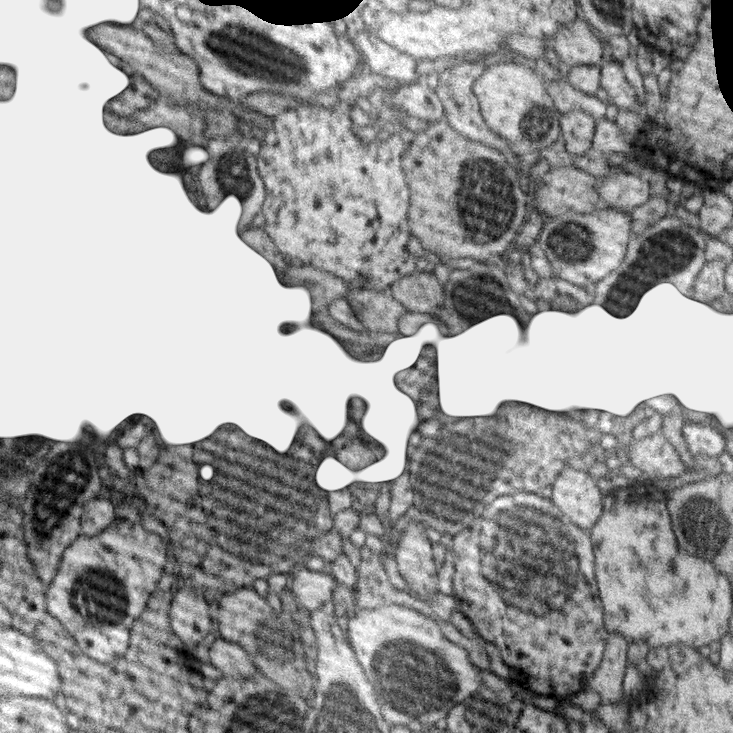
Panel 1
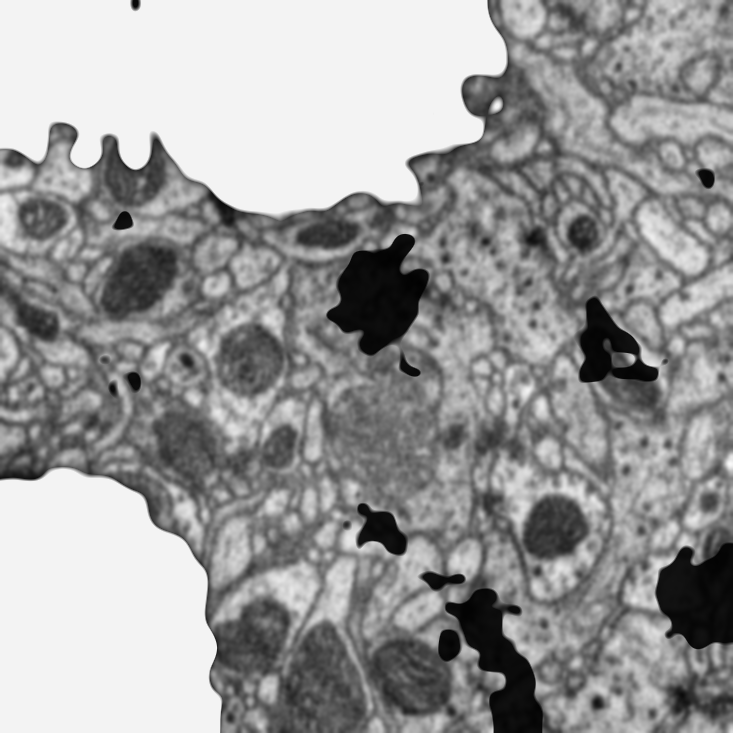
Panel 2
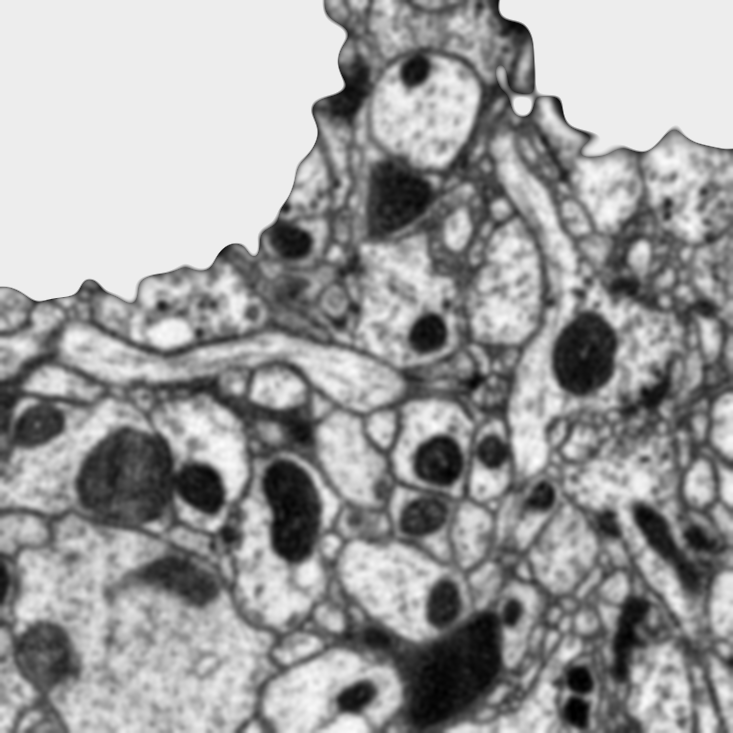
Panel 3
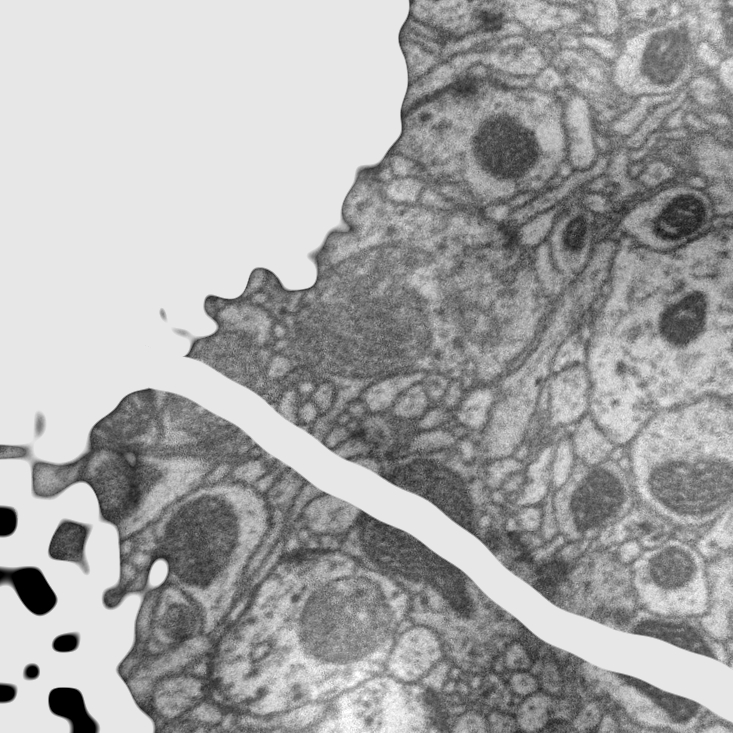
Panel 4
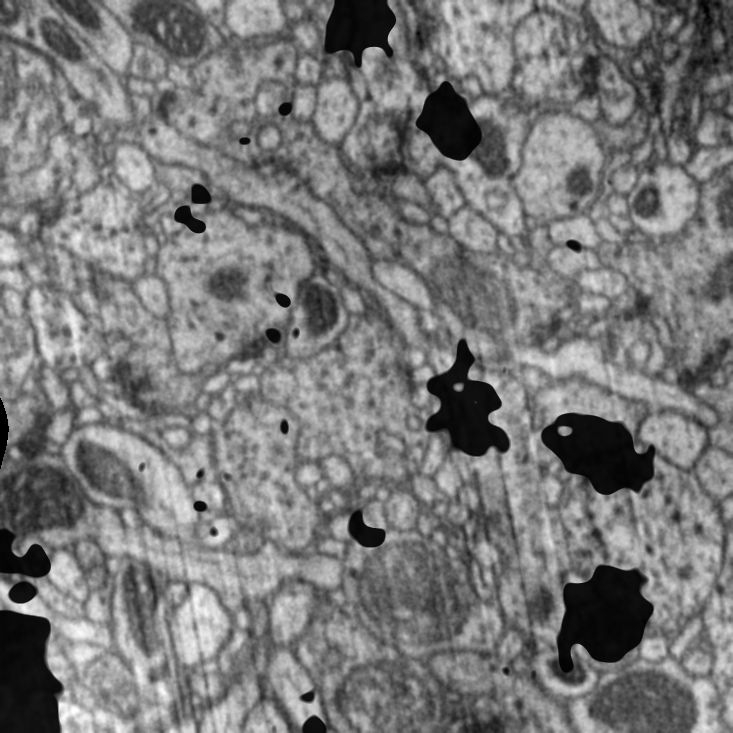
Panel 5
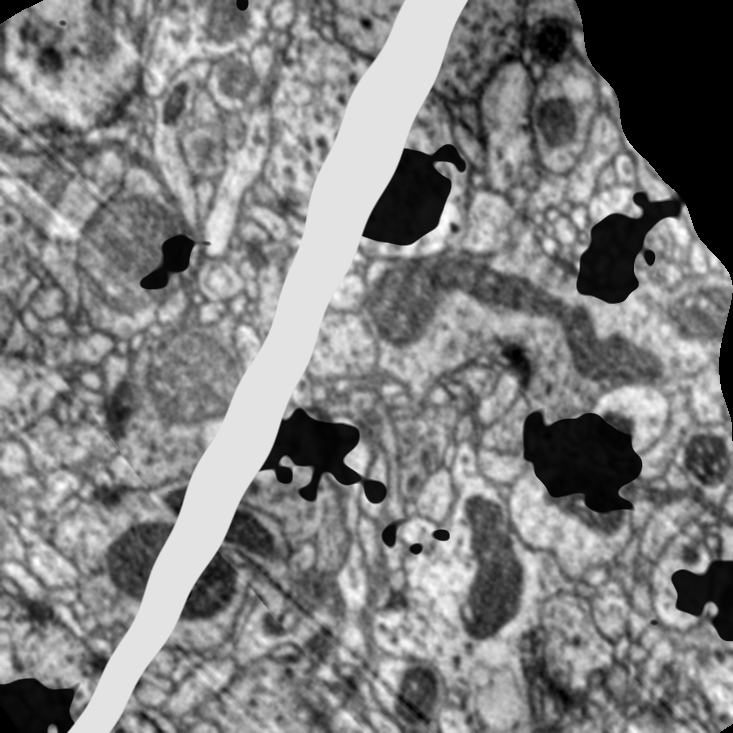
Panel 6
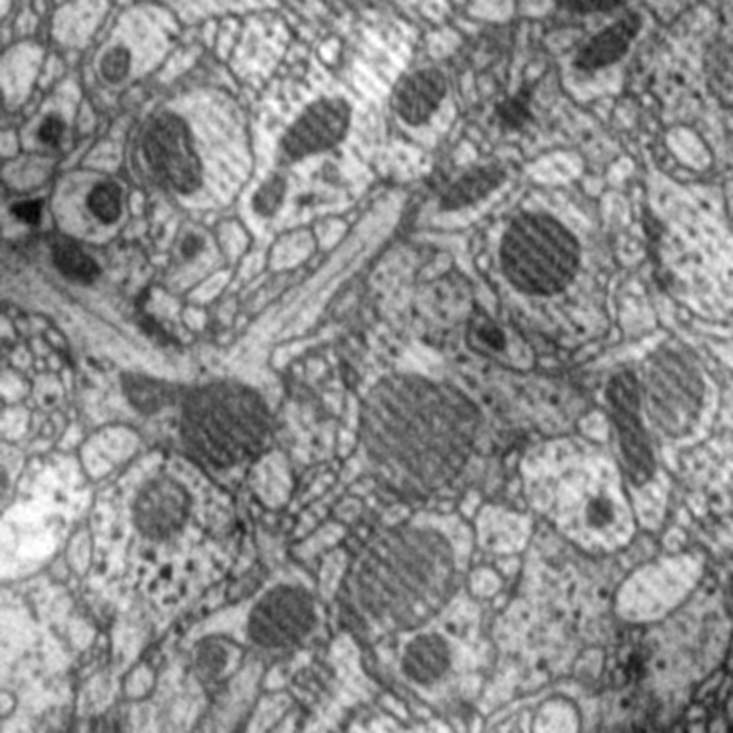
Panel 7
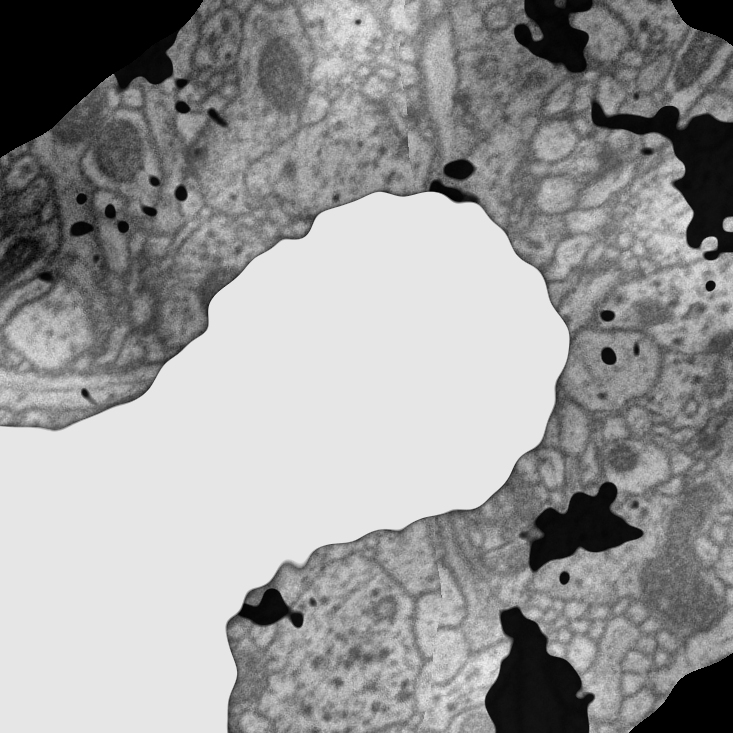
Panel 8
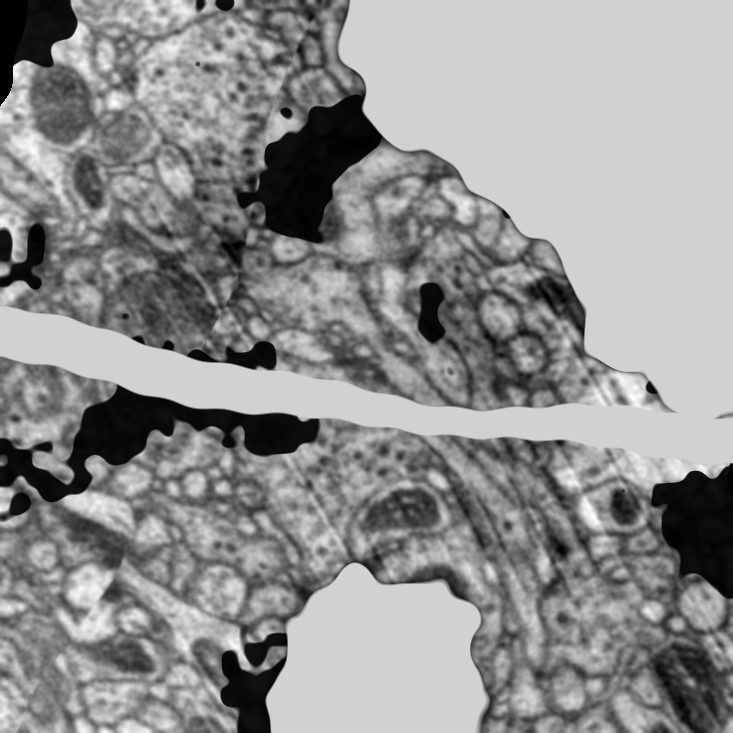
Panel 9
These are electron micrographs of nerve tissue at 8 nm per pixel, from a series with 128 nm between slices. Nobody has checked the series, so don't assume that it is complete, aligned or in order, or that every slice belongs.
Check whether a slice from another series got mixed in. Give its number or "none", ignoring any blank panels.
3

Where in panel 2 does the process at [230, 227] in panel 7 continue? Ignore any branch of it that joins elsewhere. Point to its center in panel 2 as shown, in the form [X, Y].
[208, 254]

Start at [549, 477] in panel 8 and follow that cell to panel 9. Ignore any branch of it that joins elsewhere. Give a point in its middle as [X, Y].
[456, 191]

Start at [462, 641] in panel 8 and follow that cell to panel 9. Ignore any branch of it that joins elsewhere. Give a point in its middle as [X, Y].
[297, 26]

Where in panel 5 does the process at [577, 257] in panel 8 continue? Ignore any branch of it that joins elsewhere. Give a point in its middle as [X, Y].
[442, 189]

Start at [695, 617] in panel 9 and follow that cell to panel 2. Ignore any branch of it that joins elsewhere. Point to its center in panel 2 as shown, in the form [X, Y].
[522, 14]

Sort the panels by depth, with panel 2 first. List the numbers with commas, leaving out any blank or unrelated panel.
2, 1, 4, 7, 6, 9, 5, 8

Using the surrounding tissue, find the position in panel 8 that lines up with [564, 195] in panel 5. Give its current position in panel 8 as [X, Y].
[595, 384]

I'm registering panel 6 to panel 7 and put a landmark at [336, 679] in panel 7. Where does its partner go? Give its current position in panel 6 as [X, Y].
[128, 132]

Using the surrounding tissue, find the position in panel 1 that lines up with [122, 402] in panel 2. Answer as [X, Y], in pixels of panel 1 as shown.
[517, 429]

